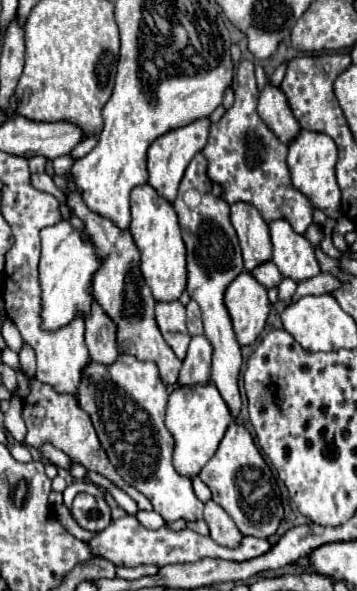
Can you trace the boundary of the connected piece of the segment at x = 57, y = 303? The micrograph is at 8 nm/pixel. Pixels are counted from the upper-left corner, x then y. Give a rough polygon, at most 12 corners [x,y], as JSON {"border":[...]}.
{"border":[[71,212],[41,230],[41,330],[89,318],[103,264]]}

